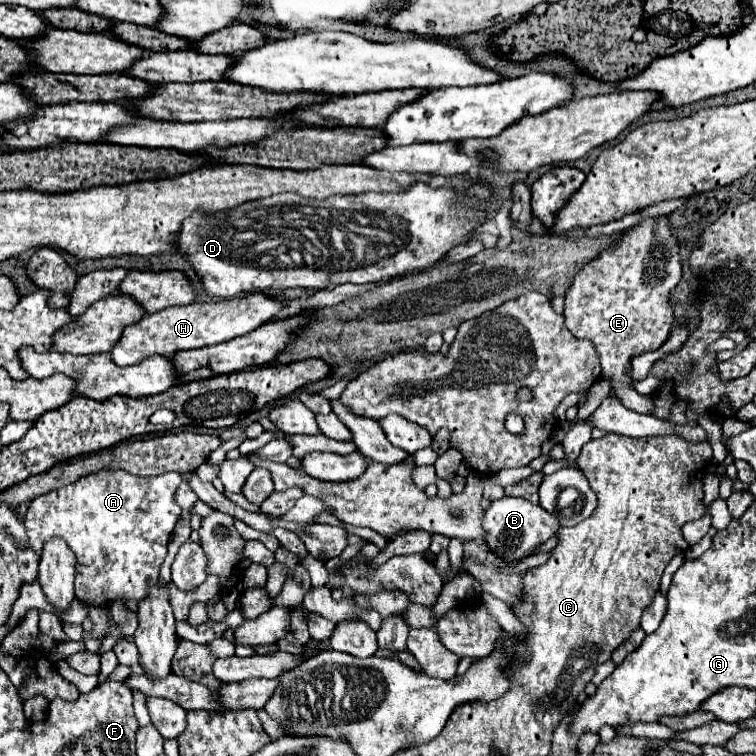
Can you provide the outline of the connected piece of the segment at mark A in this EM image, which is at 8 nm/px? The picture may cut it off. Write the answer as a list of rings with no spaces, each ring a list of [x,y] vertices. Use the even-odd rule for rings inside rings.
[[[97,471],[85,475],[73,485],[49,491],[29,503],[23,523],[31,549],[41,555],[47,539],[63,539],[77,555],[75,595],[87,605],[115,599],[141,601],[159,581],[169,537],[181,517],[175,501],[179,485],[181,475],[177,473],[137,477],[127,471]]]

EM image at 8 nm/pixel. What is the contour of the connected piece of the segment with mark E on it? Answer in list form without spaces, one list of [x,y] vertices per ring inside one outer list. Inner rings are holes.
[[[655,217],[641,221],[639,225],[631,227],[621,243],[601,253],[589,267],[585,267],[573,279],[571,289],[565,295],[565,327],[579,339],[589,339],[595,345],[601,363],[601,377],[611,379],[613,393],[625,403],[625,407],[637,413],[649,413],[653,405],[647,401],[645,395],[639,395],[631,387],[631,359],[643,355],[647,351],[657,351],[669,337],[669,327],[673,323],[673,309],[669,307],[669,291],[681,279],[681,259],[677,239],[669,231],[665,217]]]

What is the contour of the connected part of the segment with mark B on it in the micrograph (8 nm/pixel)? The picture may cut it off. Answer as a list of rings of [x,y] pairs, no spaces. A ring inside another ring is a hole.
[[[503,497],[503,499],[493,501],[485,511],[483,527],[489,533],[489,537],[487,537],[489,549],[495,551],[499,557],[505,557],[507,561],[519,561],[519,559],[527,557],[537,545],[541,545],[543,541],[553,537],[559,529],[557,519],[553,515],[549,515],[549,511],[545,511],[541,505],[531,503],[529,499],[521,499],[521,497]]]

